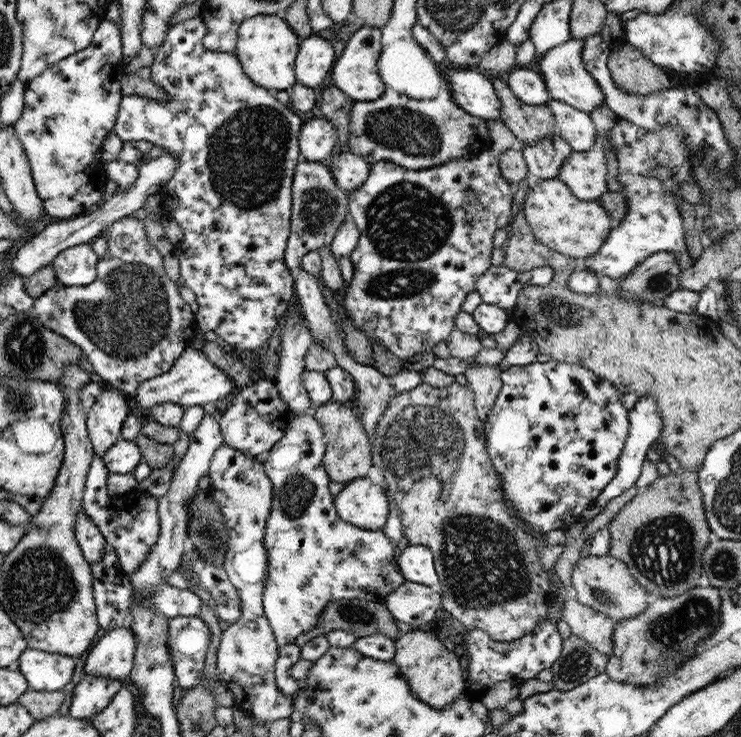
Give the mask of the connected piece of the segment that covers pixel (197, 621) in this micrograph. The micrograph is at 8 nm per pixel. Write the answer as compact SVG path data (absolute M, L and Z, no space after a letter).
M180 615L168 620L168 646L182 689L200 685L210 637L207 624L199 616Z

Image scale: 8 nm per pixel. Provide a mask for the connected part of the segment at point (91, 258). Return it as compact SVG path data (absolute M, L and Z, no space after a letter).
M88 242L62 250L50 266L58 279L58 286L84 287L96 280L98 261L92 243Z

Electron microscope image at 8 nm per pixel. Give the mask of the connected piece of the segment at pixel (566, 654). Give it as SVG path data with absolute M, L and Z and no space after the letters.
M576 634L563 640L560 658L552 665L552 689L572 690L605 672L608 658Z

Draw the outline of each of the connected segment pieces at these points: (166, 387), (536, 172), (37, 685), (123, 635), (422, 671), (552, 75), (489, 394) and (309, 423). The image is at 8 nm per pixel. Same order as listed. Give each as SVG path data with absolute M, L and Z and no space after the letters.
M200 341L190 344L187 350L178 358L176 364L168 373L150 378L139 387L136 397L129 397L129 401L135 400L137 410L152 409L152 406L162 402L180 404L182 407L194 405L220 404L222 405L237 391L237 386L226 373L217 368L203 352L204 346Z
M559 134L542 142L523 144L521 150L531 180L535 181L558 179L560 166L573 151L570 144Z
M27 647L20 655L19 671L26 677L29 688L37 691L57 691L71 682L76 660L68 655Z
M124 624L108 631L90 650L84 667L85 675L126 680L134 666L136 635Z
M413 629L408 634L401 634L396 640L394 662L400 668L404 680L408 682L410 692L426 702L428 706L442 710L448 708L454 700L468 693L464 674L462 674L462 665L458 657L451 652L438 637L429 629Z
M573 38L564 42L564 44L560 44L560 46L554 46L548 52L544 52L544 56L539 58L540 76L546 83L551 99L566 102L572 108L590 114L592 110L596 110L596 106L606 105L606 97L602 93L600 83L584 67L582 50L584 50L584 39Z
M480 365L480 367L470 367L464 374L474 392L476 414L482 425L486 422L486 414L498 399L502 387L501 372L500 366Z
M313 409L308 410L308 413L300 413L300 415L294 415L291 417L288 427L286 427L286 432L284 437L278 439L278 442L272 446L269 452L261 460L261 464L264 466L264 471L268 474L270 482L272 482L272 488L274 488L274 493L272 493L272 508L267 520L266 534L264 536L264 547L266 547L266 557L268 557L268 572L266 574L266 584L263 592L263 608L265 610L266 618L270 621L270 626L272 631L274 631L274 637L276 637L276 644L278 646L290 644L292 642L298 642L300 636L306 634L306 632L312 632L318 624L318 618L320 614L324 612L326 606L331 604L336 600L364 600L369 602L379 602L384 603L385 599L388 597L393 590L396 590L398 586L402 586L405 581L404 575L400 573L397 567L396 555L401 546L396 546L388 535L380 530L366 530L360 527L354 526L352 523L346 522L339 517L337 513L334 496L330 493L328 486L330 486L330 475L328 475L325 467L323 466L323 459L325 456L326 443L324 443L324 429L322 429L322 423L314 417Z

